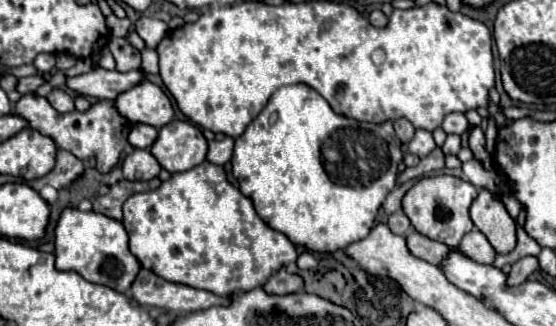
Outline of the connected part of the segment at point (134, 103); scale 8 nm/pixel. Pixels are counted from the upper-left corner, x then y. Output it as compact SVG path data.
M152 82L138 84L132 90L120 94L116 98L116 108L130 122L150 124L154 128L162 128L174 118L170 98L160 90L160 86Z

